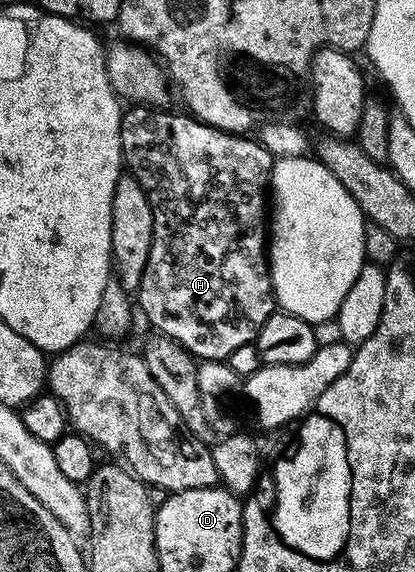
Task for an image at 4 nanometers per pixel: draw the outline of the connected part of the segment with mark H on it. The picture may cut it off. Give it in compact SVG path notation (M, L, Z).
M132 104L120 116L120 148L123 161L130 169L131 177L142 184L146 196L150 200L150 208L154 212L154 236L150 244L150 260L146 260L146 272L142 272L138 291L138 310L148 317L153 331L163 337L173 339L189 351L193 358L203 361L223 362L234 352L234 348L242 348L242 344L255 343L262 324L277 309L276 294L272 291L272 272L266 253L266 191L272 177L272 153L259 140L238 134L227 134L213 126L199 122L187 113L171 114L168 108L153 108L148 104Z

